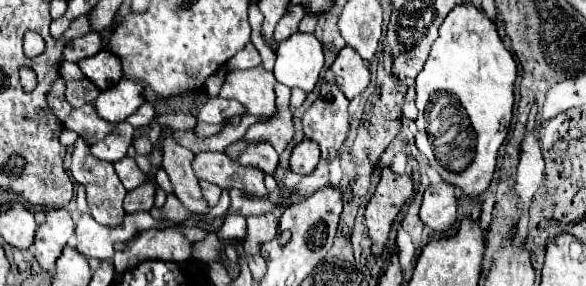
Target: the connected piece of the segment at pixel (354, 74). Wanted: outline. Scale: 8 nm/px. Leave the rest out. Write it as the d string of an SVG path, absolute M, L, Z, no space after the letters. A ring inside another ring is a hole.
M343 47L337 53L337 59L333 61L331 69L335 73L337 87L345 93L347 99L361 95L369 83L369 67L351 47Z

